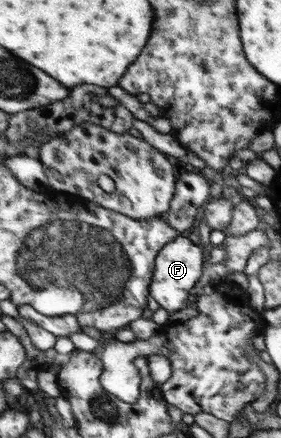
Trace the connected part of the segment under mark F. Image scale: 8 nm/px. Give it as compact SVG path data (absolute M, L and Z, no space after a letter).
M186 234L176 237L171 243L163 248L156 260L156 270L152 281L152 296L161 306L172 313L186 308L186 300L190 296L190 290L198 284L202 278L204 261L207 252L199 245L194 244Z

